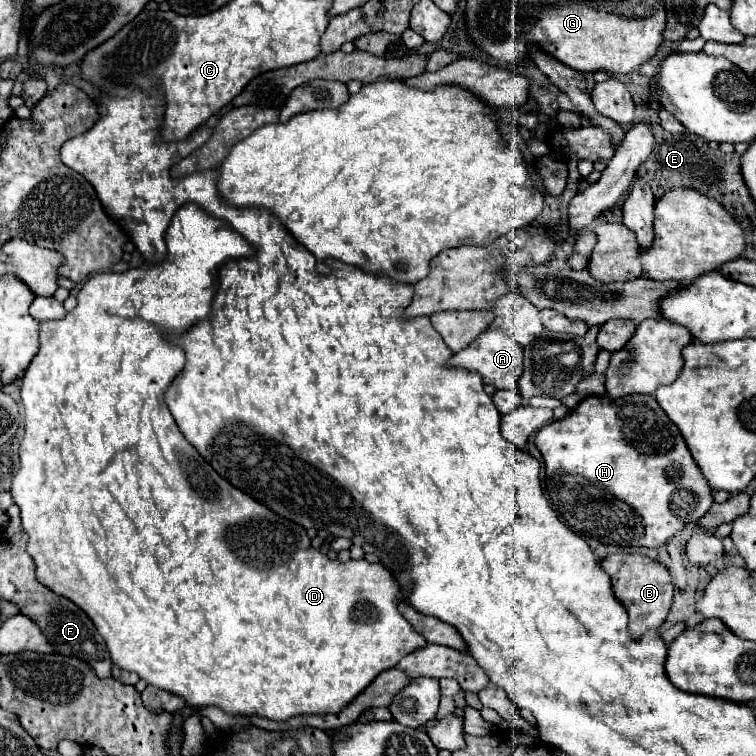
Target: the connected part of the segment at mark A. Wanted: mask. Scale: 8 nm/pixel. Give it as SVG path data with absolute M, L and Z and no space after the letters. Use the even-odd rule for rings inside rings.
M489 328L477 340L473 340L467 348L453 354L449 364L479 372L483 376L483 382L493 384L495 388L517 388L517 380L523 372L523 348L501 328Z

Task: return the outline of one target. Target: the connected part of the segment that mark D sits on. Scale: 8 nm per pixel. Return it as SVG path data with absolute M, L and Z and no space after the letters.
M185 204L171 220L165 236L167 258L159 266L141 266L123 274L95 274L87 280L77 296L77 308L61 320L41 324L41 346L31 360L21 382L21 400L25 406L25 436L21 440L21 468L13 478L11 494L21 508L23 528L29 534L27 552L37 564L37 580L55 594L75 602L95 624L105 638L113 664L139 674L147 684L183 696L189 706L217 706L231 716L263 716L269 720L287 720L301 714L335 714L345 708L371 680L393 666L405 654L411 654L427 640L417 634L399 612L399 604L407 602L407 588L401 586L389 568L367 560L339 562L327 558L319 548L309 544L303 526L281 518L267 506L259 504L239 488L221 478L205 458L179 432L173 414L169 412L163 394L171 380L185 364L185 352L171 342L165 342L163 332L179 334L211 312L211 286L217 278L217 268L233 258L251 256L251 246L237 232L223 232L223 222L203 212L197 204Z

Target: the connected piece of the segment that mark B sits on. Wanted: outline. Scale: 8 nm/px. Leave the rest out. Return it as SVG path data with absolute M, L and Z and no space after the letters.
M611 554L601 562L601 568L611 576L613 592L629 612L629 634L639 640L647 630L657 630L671 608L673 582L667 568L643 554Z

